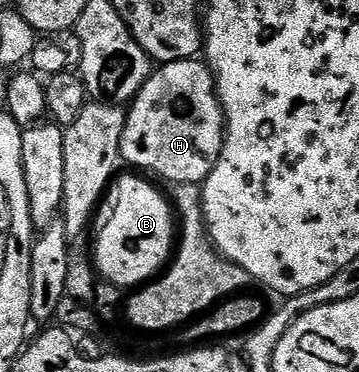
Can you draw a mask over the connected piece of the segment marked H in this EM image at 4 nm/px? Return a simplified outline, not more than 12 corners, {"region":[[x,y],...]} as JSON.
{"region":[[200,59],[153,68],[124,119],[120,156],[200,185],[224,110]]}

